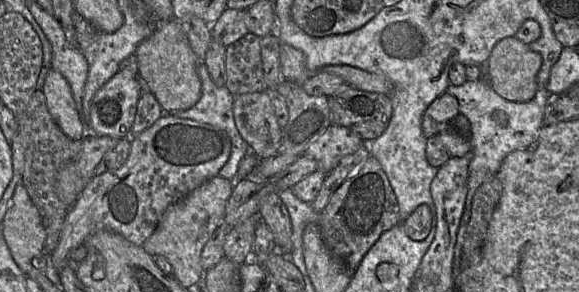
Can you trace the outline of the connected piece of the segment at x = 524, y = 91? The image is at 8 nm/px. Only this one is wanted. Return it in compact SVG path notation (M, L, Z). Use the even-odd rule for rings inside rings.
M509 37L494 47L488 59L488 83L505 100L515 103L530 102L538 91L537 75L542 66L542 56L518 40Z

